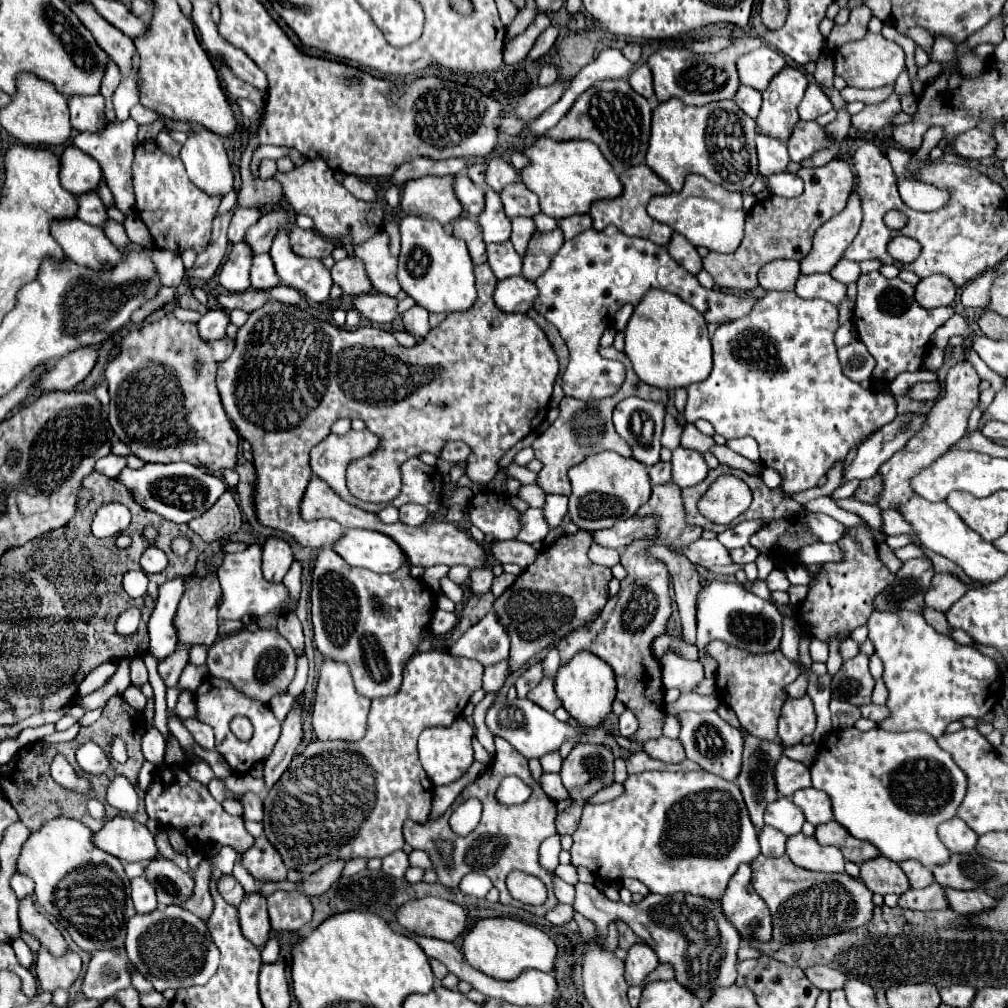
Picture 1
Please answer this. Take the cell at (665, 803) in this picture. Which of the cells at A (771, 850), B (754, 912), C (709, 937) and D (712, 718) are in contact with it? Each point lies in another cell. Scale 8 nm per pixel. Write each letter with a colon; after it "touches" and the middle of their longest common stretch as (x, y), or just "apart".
A: touches (759, 842)
B: touches (731, 877)
C: touches (685, 893)
D: touches (719, 775)

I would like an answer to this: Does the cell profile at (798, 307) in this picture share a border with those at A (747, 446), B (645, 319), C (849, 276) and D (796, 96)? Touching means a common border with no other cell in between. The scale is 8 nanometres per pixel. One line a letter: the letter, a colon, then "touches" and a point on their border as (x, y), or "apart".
A: touches (755, 442)
B: touches (711, 367)
C: apart
D: apart

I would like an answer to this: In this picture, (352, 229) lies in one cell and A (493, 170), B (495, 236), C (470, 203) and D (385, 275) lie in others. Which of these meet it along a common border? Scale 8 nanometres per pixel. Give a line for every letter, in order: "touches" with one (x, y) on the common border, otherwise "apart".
A: apart
B: apart
C: apart
D: touches (368, 238)

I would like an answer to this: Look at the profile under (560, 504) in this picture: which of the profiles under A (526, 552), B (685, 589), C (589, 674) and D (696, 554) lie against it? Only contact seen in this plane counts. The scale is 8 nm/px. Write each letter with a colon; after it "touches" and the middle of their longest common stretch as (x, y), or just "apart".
A: apart
B: apart
C: apart
D: apart

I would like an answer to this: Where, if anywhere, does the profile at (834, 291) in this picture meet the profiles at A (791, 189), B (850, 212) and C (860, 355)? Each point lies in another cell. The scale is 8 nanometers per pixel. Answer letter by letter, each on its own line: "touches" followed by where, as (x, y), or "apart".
A: apart
B: touches (815, 272)
C: apart

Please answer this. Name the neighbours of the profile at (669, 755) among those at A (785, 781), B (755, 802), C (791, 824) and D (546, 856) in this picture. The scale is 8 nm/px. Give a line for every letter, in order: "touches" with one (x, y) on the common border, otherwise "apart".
A: apart
B: apart
C: apart
D: apart

